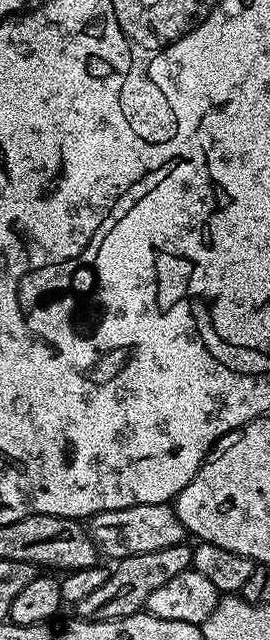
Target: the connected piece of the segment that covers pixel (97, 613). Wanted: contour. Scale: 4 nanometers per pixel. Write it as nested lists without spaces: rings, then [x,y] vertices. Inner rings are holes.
[[[183,541],[176,545],[168,545],[168,549],[156,549],[152,553],[140,553],[136,557],[117,560],[108,581],[104,581],[100,589],[96,589],[76,605],[77,618],[112,621],[139,614],[145,608],[148,596],[156,589],[162,588],[170,578],[178,576],[179,573],[191,570],[194,553],[191,544],[188,544],[189,542]]]

